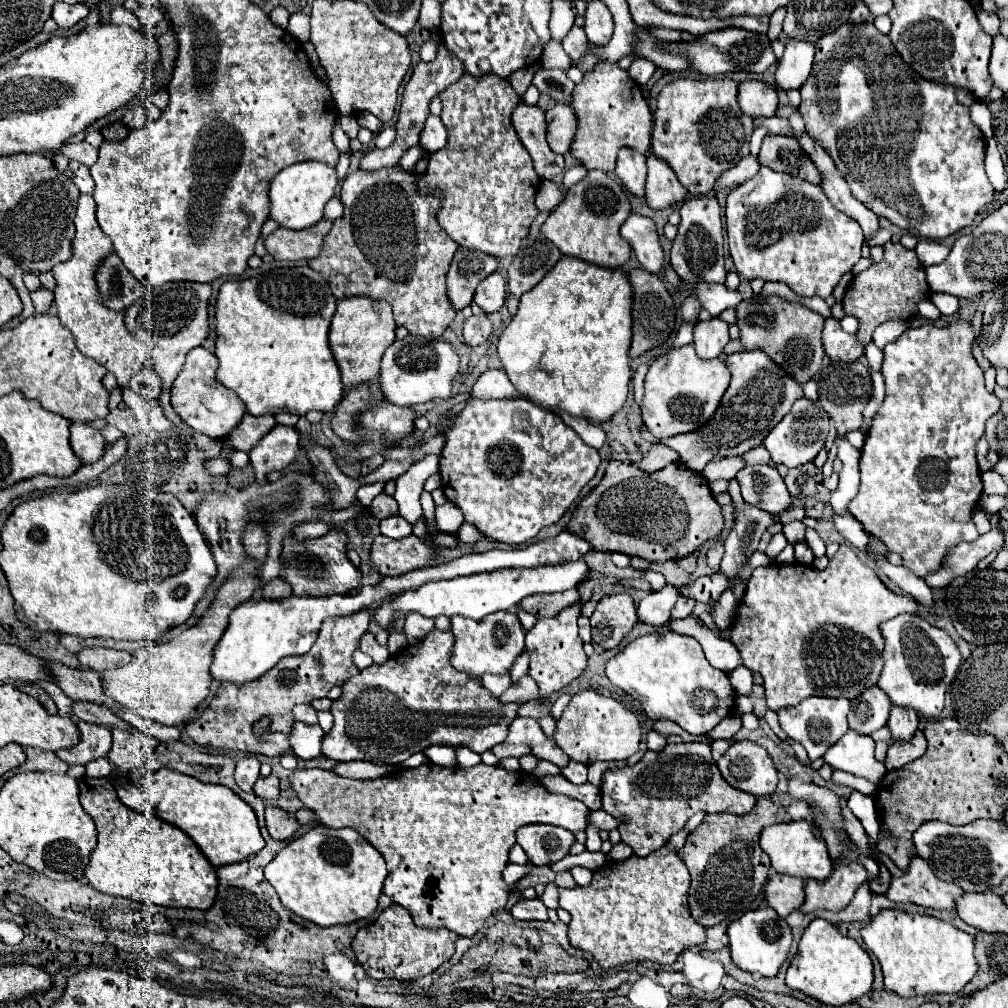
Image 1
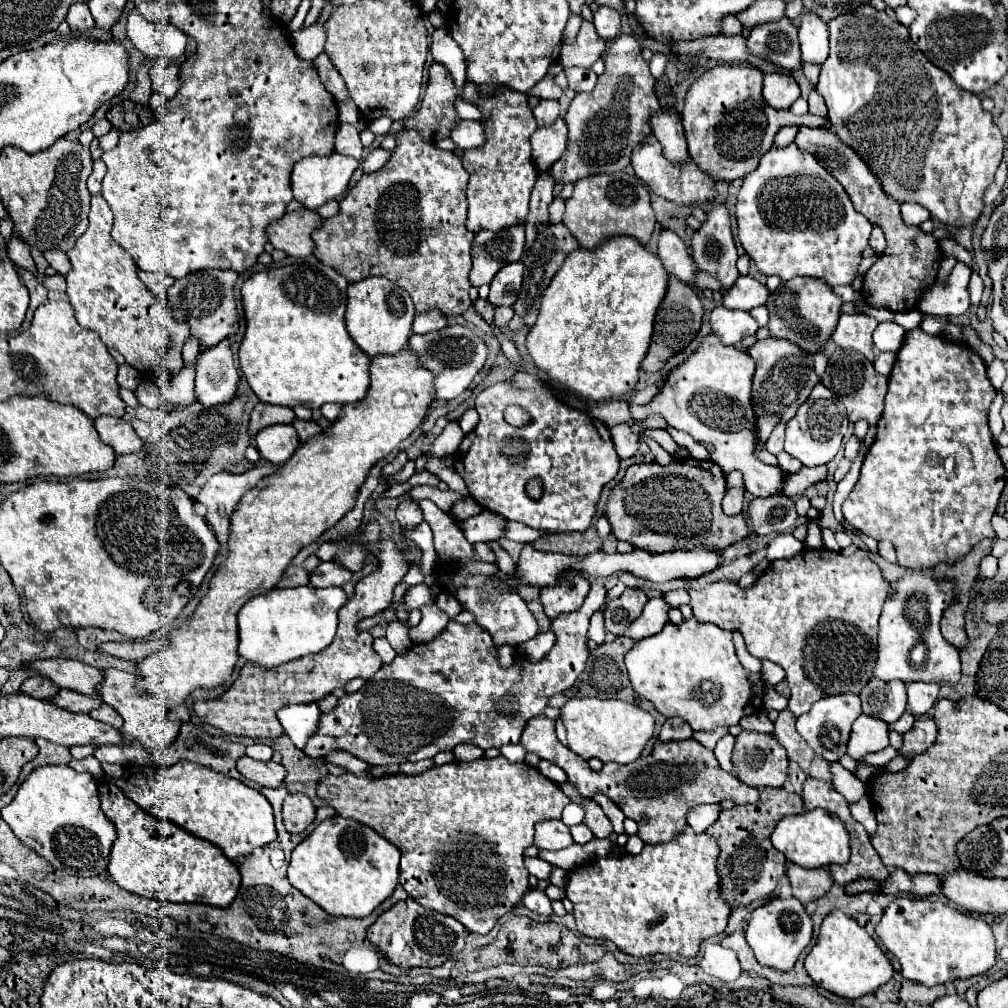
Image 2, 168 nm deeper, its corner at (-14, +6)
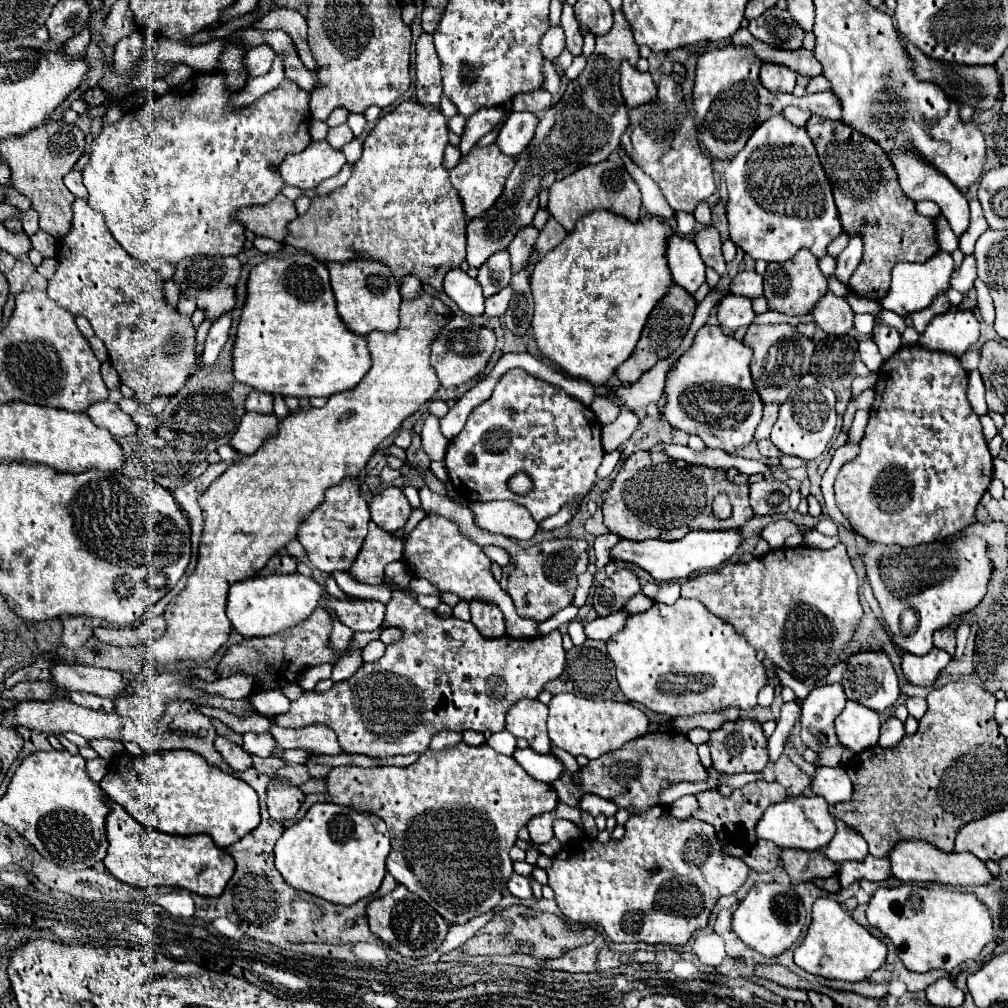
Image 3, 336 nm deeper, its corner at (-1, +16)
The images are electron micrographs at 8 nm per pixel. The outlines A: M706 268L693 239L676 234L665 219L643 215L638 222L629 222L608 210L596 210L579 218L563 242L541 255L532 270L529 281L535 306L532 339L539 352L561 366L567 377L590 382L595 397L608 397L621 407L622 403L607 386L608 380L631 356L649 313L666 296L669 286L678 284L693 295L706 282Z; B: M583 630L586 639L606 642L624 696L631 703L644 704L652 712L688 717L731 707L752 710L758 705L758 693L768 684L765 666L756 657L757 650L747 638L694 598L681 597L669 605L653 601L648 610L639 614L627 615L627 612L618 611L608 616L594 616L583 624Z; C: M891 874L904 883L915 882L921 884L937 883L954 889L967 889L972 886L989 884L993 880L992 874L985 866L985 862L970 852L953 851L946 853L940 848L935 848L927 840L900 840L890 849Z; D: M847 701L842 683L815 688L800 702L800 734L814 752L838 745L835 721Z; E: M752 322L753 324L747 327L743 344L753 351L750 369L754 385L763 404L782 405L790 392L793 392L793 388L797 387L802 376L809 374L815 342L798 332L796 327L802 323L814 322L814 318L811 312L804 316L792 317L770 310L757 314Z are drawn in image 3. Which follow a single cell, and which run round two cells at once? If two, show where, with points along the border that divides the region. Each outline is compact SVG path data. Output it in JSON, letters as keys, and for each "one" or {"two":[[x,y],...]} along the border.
{"A":{"two":[[675,233],[667,239],[665,250],[665,257],[673,282]]},"B":{"two":[[628,615],[625,625],[605,641]]},"C":"one","D":"one","E":{"two":[[753,324],[788,322],[795,327]]}}

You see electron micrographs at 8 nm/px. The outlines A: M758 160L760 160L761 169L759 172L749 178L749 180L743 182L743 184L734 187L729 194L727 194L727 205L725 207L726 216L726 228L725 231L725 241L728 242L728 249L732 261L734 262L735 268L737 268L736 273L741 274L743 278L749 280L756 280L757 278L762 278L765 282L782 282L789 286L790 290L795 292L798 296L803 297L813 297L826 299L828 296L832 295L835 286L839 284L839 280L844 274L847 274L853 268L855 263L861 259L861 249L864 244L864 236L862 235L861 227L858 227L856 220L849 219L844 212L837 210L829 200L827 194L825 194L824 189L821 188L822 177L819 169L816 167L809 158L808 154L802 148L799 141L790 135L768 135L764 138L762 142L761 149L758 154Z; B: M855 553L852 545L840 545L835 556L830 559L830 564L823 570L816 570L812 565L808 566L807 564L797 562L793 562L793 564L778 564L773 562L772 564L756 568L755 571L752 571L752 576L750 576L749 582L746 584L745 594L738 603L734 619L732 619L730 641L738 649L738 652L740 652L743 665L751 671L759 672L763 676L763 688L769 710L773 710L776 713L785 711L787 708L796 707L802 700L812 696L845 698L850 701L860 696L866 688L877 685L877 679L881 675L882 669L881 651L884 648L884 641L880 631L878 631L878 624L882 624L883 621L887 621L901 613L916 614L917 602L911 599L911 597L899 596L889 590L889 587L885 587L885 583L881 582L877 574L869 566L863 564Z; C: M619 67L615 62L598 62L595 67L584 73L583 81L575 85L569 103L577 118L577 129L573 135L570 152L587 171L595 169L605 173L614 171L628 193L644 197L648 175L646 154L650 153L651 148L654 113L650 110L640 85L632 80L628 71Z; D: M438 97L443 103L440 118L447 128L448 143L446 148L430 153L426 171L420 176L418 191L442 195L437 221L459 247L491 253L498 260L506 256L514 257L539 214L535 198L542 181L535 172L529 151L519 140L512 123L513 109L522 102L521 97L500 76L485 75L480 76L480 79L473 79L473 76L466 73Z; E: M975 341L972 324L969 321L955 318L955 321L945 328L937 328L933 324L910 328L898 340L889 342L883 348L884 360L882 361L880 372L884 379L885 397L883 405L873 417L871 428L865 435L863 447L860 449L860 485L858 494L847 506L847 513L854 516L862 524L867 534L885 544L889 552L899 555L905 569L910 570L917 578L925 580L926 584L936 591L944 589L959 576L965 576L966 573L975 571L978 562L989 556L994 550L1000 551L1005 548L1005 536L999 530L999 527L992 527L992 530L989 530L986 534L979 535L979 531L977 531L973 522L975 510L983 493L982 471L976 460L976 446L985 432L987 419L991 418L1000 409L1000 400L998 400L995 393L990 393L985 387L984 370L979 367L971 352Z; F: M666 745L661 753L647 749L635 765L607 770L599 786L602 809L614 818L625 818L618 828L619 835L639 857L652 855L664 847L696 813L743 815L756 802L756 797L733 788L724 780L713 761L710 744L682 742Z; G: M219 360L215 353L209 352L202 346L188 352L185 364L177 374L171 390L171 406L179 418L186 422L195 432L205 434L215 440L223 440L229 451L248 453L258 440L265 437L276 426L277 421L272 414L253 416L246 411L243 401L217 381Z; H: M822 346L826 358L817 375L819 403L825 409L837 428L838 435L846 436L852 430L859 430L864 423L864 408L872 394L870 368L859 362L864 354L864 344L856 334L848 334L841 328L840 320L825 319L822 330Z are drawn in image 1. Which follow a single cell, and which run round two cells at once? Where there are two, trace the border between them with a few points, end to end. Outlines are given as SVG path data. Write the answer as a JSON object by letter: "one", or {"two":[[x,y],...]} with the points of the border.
{"A":{"two":[[762,165],[767,164],[776,171],[799,174],[804,179],[819,185]]},"B":"one","C":{"two":[[645,155],[630,146],[624,146],[617,152],[615,170]]},"D":"one","E":{"two":[[980,535],[953,547],[940,568],[925,579]]},"F":"one","G":{"two":[[245,410],[240,420],[223,440]]},"H":{"two":[[826,358],[844,361],[858,360]]}}

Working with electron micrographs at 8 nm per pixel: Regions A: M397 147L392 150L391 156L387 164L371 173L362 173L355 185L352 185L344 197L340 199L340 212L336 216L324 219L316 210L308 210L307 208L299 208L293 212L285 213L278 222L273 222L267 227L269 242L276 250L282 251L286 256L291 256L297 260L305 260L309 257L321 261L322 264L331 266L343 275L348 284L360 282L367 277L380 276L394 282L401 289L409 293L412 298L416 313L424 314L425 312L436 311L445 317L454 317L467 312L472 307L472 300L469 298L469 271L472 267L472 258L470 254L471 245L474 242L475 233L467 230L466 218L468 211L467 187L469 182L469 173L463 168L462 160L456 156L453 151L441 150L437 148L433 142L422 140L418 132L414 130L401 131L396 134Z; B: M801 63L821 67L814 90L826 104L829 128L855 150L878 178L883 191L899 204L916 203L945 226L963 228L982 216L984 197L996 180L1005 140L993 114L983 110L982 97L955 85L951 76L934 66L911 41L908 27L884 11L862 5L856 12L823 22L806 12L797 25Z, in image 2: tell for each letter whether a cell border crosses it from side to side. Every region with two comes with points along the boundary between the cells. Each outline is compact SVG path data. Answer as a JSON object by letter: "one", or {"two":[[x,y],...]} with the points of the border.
{"A":{"two":[[324,219],[322,224],[311,235],[314,242],[313,256]]},"B":{"two":[[828,23],[829,49],[826,58],[820,66]]}}

